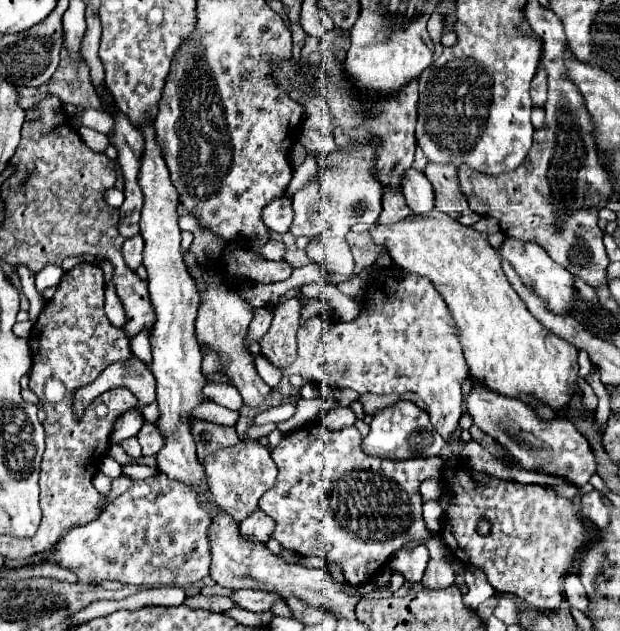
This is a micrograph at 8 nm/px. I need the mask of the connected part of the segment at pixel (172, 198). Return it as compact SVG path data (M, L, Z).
M142 127L146 139L146 153L142 157L142 169L138 175L138 185L144 193L144 207L140 217L140 235L146 243L144 247L144 265L148 269L148 289L150 299L156 309L156 339L152 339L152 373L158 381L158 409L160 415L156 419L156 427L164 437L164 447L156 455L160 473L168 475L168 479L186 483L192 489L202 489L206 485L206 473L196 459L196 443L192 437L192 415L194 409L204 401L202 389L208 383L202 375L202 351L196 341L194 321L200 305L200 295L196 281L186 271L180 251L180 229L178 229L178 195L170 181L170 173L162 159L160 147L154 141L154 127Z

